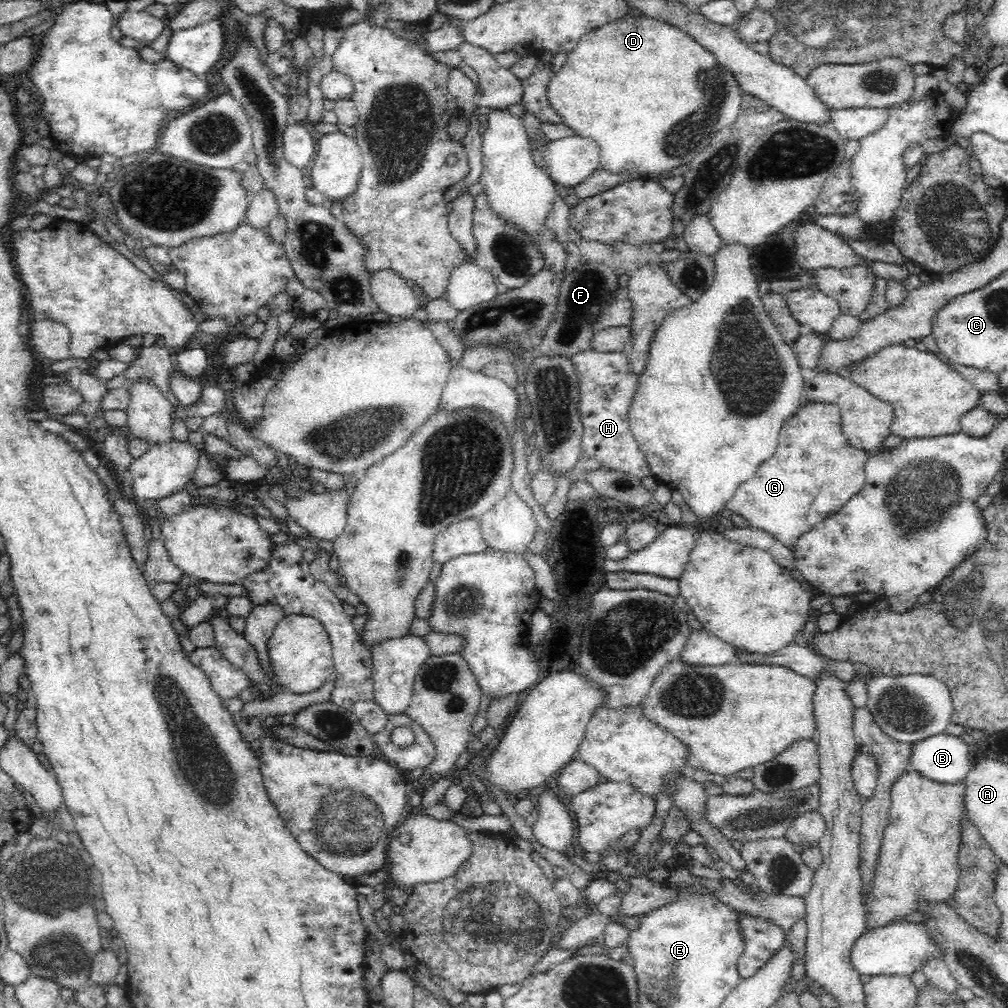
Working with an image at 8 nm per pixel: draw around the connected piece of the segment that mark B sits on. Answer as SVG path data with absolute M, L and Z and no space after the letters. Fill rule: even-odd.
M944 732L912 742L910 766L934 782L954 784L966 778L968 743L957 735Z

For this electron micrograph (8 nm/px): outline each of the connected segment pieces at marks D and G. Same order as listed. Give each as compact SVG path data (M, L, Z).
M626 14L604 26L592 29L578 41L578 44L568 52L566 64L551 79L547 89L547 98L551 108L562 117L563 123L568 128L576 130L578 137L590 138L598 144L600 167L609 170L610 173L639 173L640 178L652 179L657 172L668 172L671 168L676 168L681 164L686 165L693 158L698 157L698 154L710 145L713 137L719 132L718 128L721 129L734 123L741 108L742 93L734 75L714 59L714 55L709 50L694 41L690 35L686 35L680 29L662 20Z
M808 402L798 407L793 416L786 418L782 434L778 436L778 450L768 458L754 478L738 486L733 497L725 506L726 513L740 514L754 529L766 531L793 553L798 538L809 531L816 523L837 513L865 483L865 464L869 453L853 447L842 432L841 410L836 404Z

